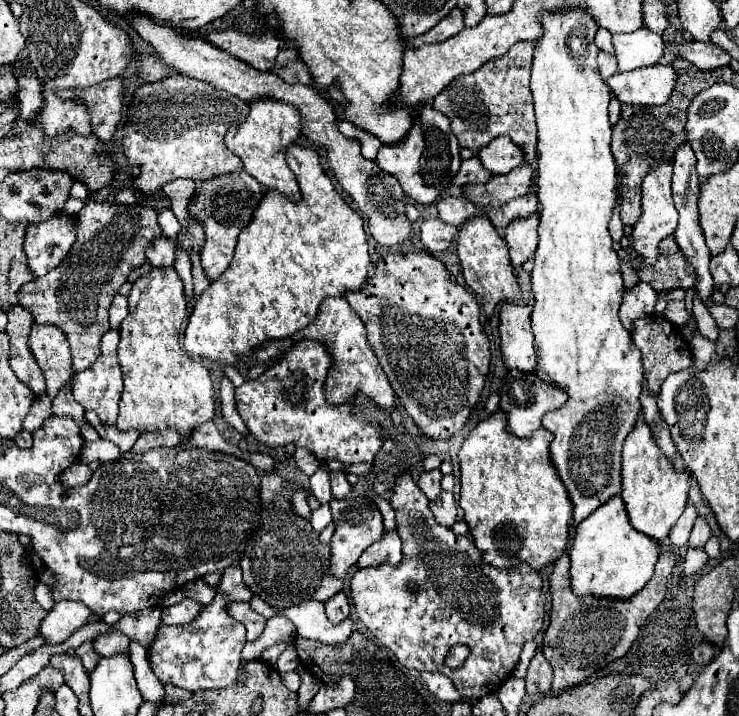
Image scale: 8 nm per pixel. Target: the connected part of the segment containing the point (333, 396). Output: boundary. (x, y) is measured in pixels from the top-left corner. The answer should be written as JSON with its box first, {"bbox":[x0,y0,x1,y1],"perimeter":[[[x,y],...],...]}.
{"bbox":[255,299,395,409],"perimeter":[[[325,299],[319,315],[313,323],[309,323],[305,329],[301,329],[299,333],[295,333],[289,341],[279,341],[279,343],[267,343],[265,347],[261,347],[255,355],[255,363],[265,363],[271,357],[279,357],[281,353],[285,353],[289,349],[291,341],[297,339],[317,339],[321,341],[333,355],[335,359],[335,367],[331,369],[329,377],[327,377],[327,385],[325,385],[325,395],[331,403],[345,403],[345,399],[353,399],[357,393],[365,393],[369,397],[373,397],[373,401],[377,405],[381,405],[383,409],[393,409],[395,407],[395,393],[387,381],[387,375],[383,373],[383,369],[379,367],[379,361],[375,357],[375,353],[371,351],[369,343],[367,343],[367,333],[365,333],[365,325],[359,319],[359,315],[351,309],[351,305],[345,299]]]}

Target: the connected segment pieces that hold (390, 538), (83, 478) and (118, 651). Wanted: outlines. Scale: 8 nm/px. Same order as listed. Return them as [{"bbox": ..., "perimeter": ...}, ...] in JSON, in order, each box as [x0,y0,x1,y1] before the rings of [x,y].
[{"bbox":[357,531,401,567],"perimeter":[[[385,531],[383,539],[379,539],[377,543],[373,543],[371,547],[367,547],[367,551],[363,551],[363,555],[359,557],[357,567],[371,567],[371,565],[379,565],[379,563],[391,563],[391,565],[399,565],[401,563],[401,539],[395,531]]]},{"bbox":[59,463,93,487],"perimeter":[[[73,463],[69,469],[65,469],[63,473],[61,473],[61,477],[59,477],[59,481],[63,483],[63,485],[67,485],[67,487],[75,487],[75,485],[83,485],[83,483],[87,483],[89,479],[91,479],[91,475],[93,475],[93,471],[85,465],[85,463]]]},{"bbox":[95,631,131,657],"perimeter":[[[111,631],[107,635],[101,635],[97,641],[95,641],[95,647],[97,651],[103,655],[103,657],[115,657],[115,655],[131,655],[129,651],[129,637],[123,635],[123,633],[117,633],[117,631]]]}]

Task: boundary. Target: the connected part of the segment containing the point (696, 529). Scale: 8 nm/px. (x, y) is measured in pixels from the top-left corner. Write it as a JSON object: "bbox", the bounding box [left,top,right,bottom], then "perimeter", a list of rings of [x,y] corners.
{"bbox":[689,517,711,547],"perimeter":[[[697,517],[695,525],[693,525],[693,531],[691,531],[691,537],[689,537],[689,545],[691,547],[703,547],[707,543],[711,535],[711,529],[707,525],[707,519],[705,517]]]}

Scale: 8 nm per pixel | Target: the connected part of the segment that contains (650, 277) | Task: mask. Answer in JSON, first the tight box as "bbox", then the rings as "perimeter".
{"bbox":[637,235,695,291],"perimeter":[[[673,235],[659,243],[659,259],[655,261],[655,267],[645,267],[643,259],[639,257],[637,263],[639,279],[649,283],[655,291],[667,291],[673,287],[695,287],[695,271],[691,271],[691,263],[683,259],[683,253],[679,251],[679,245],[675,243]]]}

